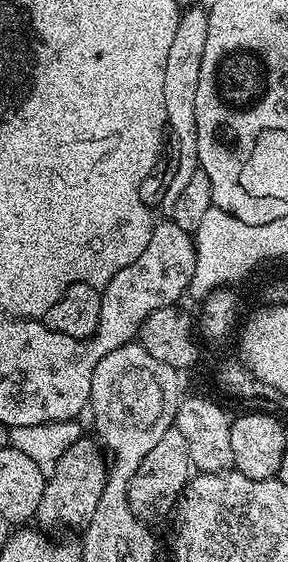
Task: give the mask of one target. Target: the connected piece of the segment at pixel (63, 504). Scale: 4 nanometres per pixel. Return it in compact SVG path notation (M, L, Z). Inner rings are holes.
M81 437L76 440L62 455L54 471L45 480L42 500L34 518L41 528L52 531L54 527L74 525L82 527L87 524L95 508L98 507L102 491L105 490L108 463L97 442L93 438L90 439Z

